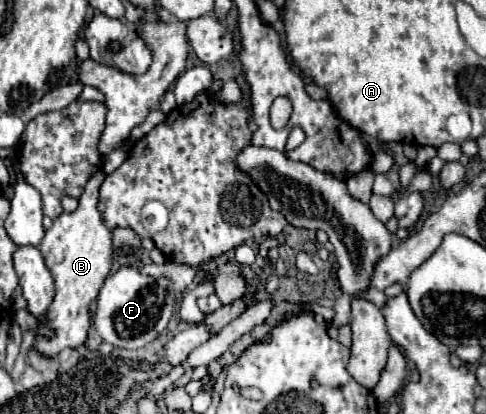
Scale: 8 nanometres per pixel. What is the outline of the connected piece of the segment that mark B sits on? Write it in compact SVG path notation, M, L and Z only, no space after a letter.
M97 171L87 187L85 193L79 197L79 207L73 213L61 213L55 217L53 227L45 231L43 241L39 243L39 249L47 261L49 271L55 279L55 297L53 303L47 309L47 321L45 325L55 333L55 337L39 335L41 321L23 321L23 311L17 311L17 323L21 331L33 331L33 349L41 353L43 357L57 357L65 347L81 347L85 341L85 333L89 331L91 317L89 317L89 305L99 295L99 289L105 281L105 277L111 271L111 231L103 225L103 217L97 209L99 201L99 187L103 183L105 173Z

